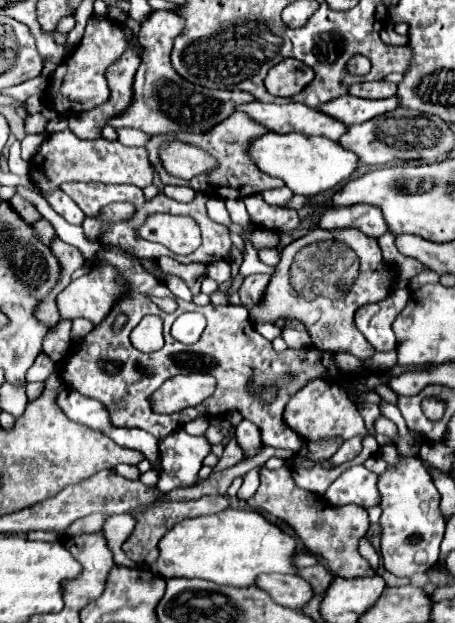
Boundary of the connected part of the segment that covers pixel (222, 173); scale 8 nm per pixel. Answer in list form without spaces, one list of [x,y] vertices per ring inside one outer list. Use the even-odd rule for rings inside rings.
[[[234,112],[232,116],[228,116],[228,120],[222,120],[220,124],[216,124],[216,128],[208,130],[208,132],[202,132],[202,134],[196,134],[196,132],[180,132],[180,134],[172,134],[172,138],[178,138],[178,140],[186,140],[186,142],[192,142],[200,148],[204,148],[206,152],[210,152],[220,168],[212,174],[204,174],[204,176],[198,176],[198,178],[192,178],[192,180],[178,180],[178,178],[172,178],[170,174],[164,172],[162,164],[160,164],[160,158],[158,158],[158,146],[162,142],[168,140],[168,136],[152,136],[146,144],[146,150],[148,150],[148,160],[152,164],[152,168],[158,172],[162,184],[180,184],[180,186],[190,186],[192,190],[200,192],[200,194],[206,194],[210,198],[222,198],[222,200],[240,200],[240,198],[246,198],[246,196],[252,196],[252,194],[260,194],[268,188],[278,188],[282,186],[282,182],[278,178],[272,178],[272,176],[266,176],[264,172],[260,172],[254,162],[248,158],[246,154],[246,148],[248,144],[252,142],[254,136],[260,136],[260,134],[266,134],[268,130],[260,124],[256,124],[254,120],[248,120],[248,116],[244,112]]]

